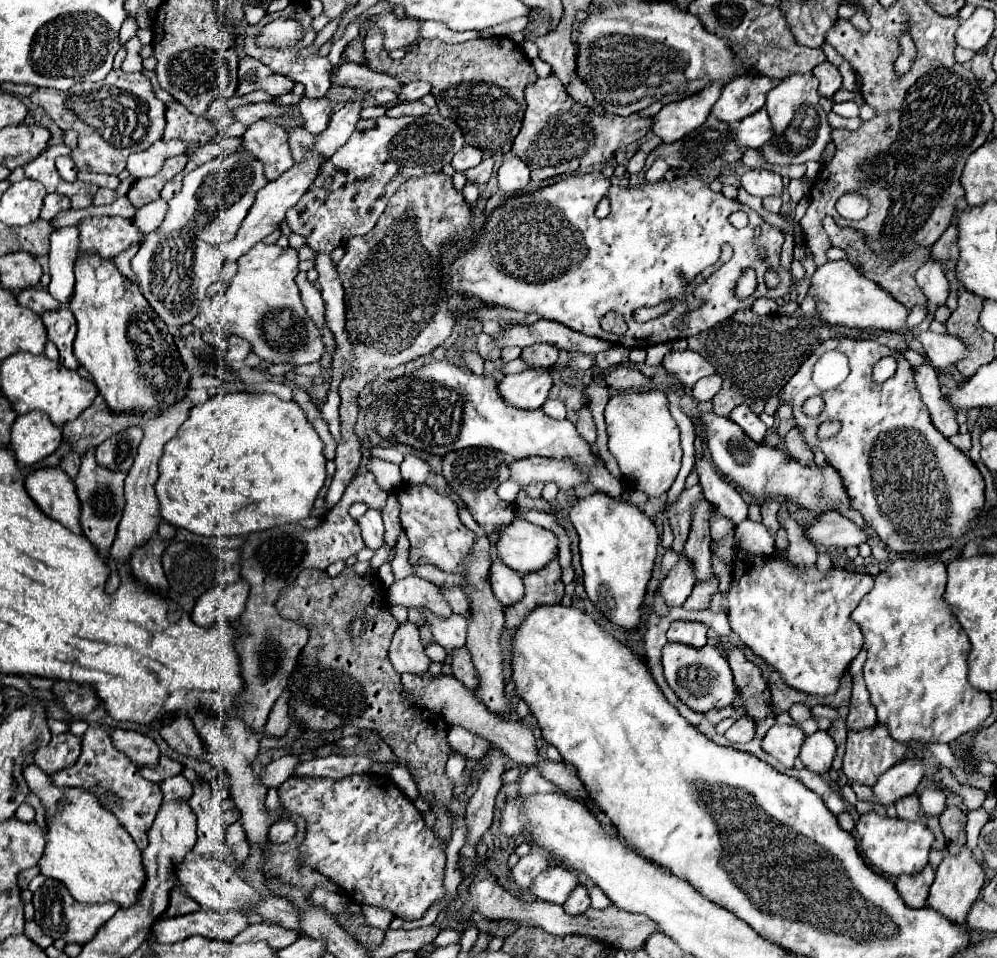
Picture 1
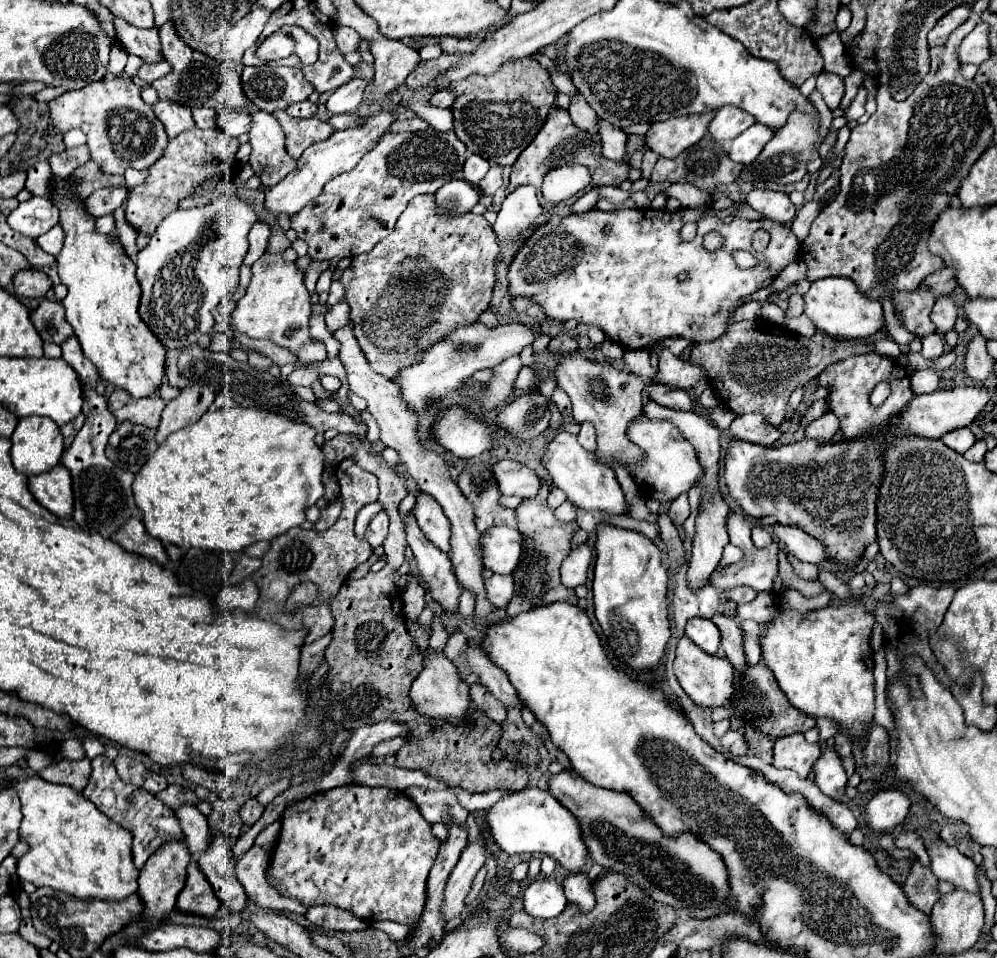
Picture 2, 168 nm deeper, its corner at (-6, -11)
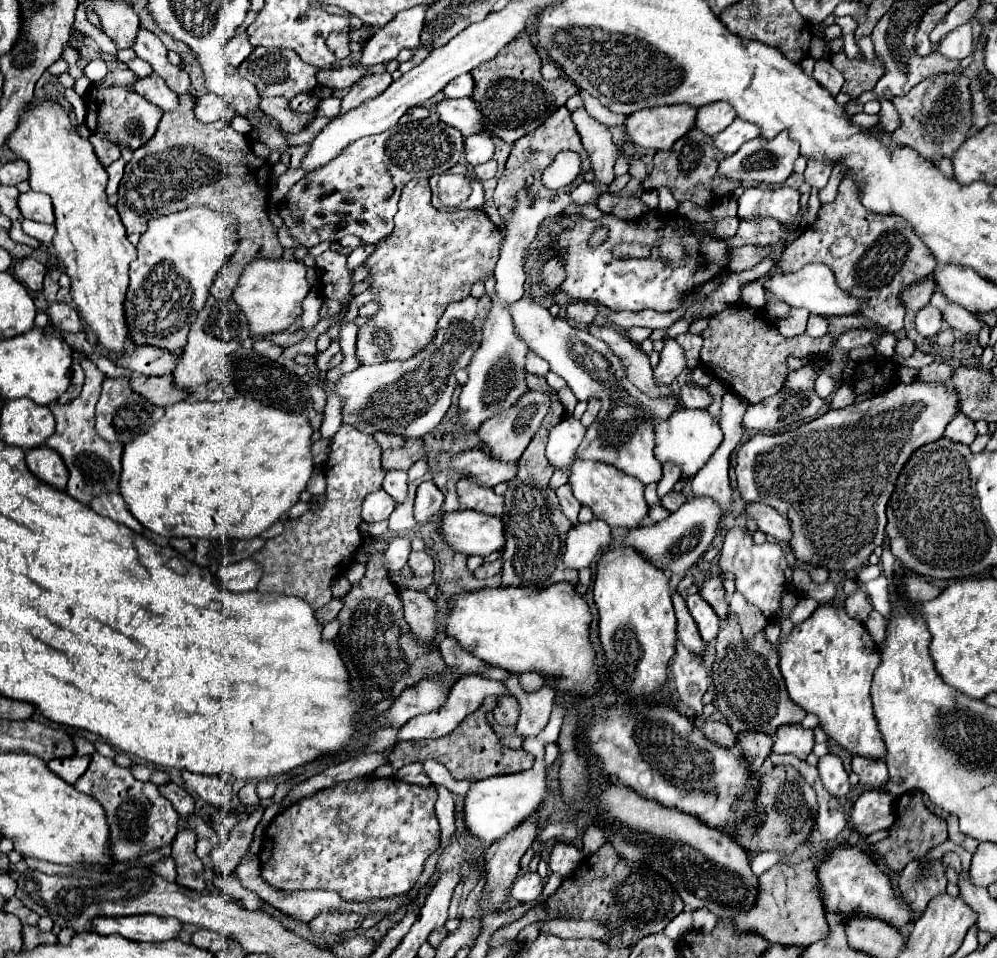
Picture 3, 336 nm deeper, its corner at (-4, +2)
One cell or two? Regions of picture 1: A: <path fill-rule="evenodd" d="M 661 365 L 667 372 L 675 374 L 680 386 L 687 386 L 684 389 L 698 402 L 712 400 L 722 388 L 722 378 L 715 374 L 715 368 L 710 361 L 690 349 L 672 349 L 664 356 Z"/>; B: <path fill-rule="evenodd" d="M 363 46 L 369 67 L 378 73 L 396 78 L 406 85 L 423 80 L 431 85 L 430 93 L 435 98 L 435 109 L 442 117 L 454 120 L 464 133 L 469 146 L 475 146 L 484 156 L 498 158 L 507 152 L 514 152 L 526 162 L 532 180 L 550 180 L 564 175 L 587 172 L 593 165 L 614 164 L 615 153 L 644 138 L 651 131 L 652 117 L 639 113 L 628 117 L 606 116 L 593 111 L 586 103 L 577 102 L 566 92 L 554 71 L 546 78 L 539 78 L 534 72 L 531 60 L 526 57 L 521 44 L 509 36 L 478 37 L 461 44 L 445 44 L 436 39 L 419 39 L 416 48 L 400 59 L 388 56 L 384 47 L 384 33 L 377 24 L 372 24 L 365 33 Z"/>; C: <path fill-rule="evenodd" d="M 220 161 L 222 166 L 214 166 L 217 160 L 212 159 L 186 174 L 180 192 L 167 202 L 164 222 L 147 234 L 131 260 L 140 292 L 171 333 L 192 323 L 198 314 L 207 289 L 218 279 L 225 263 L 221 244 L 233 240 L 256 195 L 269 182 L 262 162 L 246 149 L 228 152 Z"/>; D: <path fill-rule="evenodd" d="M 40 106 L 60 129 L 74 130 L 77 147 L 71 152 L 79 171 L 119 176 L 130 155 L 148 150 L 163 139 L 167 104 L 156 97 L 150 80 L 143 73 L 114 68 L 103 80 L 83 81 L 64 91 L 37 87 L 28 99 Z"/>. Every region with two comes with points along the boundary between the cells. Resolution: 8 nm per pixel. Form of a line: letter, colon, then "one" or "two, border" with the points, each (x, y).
A: two, border (714, 374), (702, 378), (689, 391)
B: two, border (538, 78), (523, 89), (524, 110), (521, 124), (511, 143), (511, 151)
C: one
D: one

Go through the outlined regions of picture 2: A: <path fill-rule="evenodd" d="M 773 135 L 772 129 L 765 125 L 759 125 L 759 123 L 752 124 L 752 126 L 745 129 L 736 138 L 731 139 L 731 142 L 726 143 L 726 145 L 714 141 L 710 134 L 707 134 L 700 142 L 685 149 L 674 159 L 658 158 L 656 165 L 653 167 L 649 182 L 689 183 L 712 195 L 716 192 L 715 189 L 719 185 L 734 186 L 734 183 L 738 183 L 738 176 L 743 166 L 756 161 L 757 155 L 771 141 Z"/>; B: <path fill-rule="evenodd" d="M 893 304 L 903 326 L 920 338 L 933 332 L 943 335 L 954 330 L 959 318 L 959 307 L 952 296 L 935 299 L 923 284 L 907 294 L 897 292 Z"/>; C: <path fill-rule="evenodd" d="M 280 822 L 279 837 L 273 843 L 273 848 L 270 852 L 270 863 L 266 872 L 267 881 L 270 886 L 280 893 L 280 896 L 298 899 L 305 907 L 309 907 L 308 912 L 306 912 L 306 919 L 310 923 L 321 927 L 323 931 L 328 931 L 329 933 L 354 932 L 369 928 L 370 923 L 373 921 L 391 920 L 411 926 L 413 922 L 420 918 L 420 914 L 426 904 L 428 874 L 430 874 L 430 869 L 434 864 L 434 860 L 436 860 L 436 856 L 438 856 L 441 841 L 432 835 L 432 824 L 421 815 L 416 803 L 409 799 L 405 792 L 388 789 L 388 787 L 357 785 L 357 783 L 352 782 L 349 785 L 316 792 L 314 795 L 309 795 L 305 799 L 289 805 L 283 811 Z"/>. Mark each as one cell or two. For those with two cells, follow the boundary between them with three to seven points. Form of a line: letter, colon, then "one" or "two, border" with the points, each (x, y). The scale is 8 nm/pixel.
A: two, border (725, 145), (726, 154), (733, 161), (743, 165)
B: two, border (935, 299), (929, 316), (936, 331)
C: two, border (309, 907), (321, 904), (337, 906), (349, 910), (358, 918), (370, 922)

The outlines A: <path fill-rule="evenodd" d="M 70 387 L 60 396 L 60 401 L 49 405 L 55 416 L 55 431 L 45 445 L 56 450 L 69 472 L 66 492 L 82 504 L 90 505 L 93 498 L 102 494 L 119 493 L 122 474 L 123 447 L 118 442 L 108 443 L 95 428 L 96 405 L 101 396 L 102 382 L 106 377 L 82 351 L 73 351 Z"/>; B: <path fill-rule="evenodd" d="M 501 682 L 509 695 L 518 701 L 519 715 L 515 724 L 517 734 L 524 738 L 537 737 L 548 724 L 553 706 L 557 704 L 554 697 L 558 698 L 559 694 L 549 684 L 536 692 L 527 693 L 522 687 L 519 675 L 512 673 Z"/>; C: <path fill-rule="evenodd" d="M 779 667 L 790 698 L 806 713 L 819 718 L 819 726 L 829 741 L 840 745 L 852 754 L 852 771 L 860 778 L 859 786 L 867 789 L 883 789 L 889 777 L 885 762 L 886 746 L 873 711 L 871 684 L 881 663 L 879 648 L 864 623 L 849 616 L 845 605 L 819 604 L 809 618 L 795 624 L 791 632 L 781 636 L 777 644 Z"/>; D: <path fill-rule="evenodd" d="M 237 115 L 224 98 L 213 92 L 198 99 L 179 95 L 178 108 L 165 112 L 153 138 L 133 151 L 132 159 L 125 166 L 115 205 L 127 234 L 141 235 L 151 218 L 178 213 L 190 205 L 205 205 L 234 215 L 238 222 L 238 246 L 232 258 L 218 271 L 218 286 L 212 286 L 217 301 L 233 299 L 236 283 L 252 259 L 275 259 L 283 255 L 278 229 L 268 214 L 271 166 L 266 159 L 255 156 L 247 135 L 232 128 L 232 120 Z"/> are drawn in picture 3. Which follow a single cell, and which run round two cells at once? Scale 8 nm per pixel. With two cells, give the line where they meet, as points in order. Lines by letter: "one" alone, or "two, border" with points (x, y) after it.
A: two, border (78, 351), (77, 362), (84, 372), (82, 387), (71, 401), (64, 404), (59, 402)
B: one
C: two, border (852, 755), (857, 753), (870, 757), (884, 757)
D: two, border (194, 99), (192, 105), (193, 114), (200, 121), (222, 121), (230, 125)

